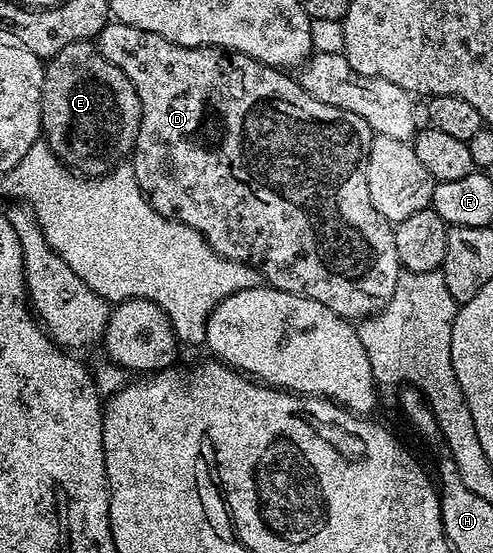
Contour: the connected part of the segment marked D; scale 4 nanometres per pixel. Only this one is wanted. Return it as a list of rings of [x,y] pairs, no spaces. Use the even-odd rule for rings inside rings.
[[[109,21],[105,29],[101,29],[97,46],[99,52],[105,57],[105,61],[117,65],[117,69],[121,69],[125,77],[129,77],[133,89],[137,89],[137,97],[141,103],[141,119],[133,152],[133,166],[139,187],[153,205],[153,209],[157,209],[157,213],[161,213],[166,219],[175,219],[178,223],[197,229],[197,233],[205,237],[205,241],[220,257],[249,265],[254,271],[258,271],[270,286],[285,293],[289,293],[289,279],[285,277],[285,283],[283,279],[279,281],[279,257],[281,257],[281,267],[289,269],[287,273],[311,273],[311,267],[317,263],[317,253],[327,251],[327,249],[331,251],[333,247],[337,247],[339,245],[337,239],[341,239],[343,247],[347,245],[347,241],[353,241],[353,243],[357,243],[357,239],[369,241],[379,251],[377,253],[379,263],[369,271],[365,279],[357,281],[351,287],[347,285],[345,305],[339,305],[337,309],[333,309],[333,313],[337,313],[348,321],[362,321],[382,310],[382,307],[391,300],[401,268],[395,249],[395,233],[392,224],[388,223],[385,217],[381,217],[369,201],[369,191],[363,172],[365,166],[363,134],[368,134],[369,128],[365,121],[361,121],[361,117],[337,109],[333,105],[325,105],[325,101],[317,101],[317,97],[305,93],[298,78],[291,76],[290,79],[287,76],[290,74],[286,70],[267,67],[263,63],[258,63],[253,57],[242,55],[239,51],[225,51],[221,47],[182,47],[173,41],[165,41],[165,37],[157,33],[149,33],[145,29],[137,29],[133,25],[125,25],[118,21]],[[297,261],[303,263],[305,267],[303,271],[295,271]]]

